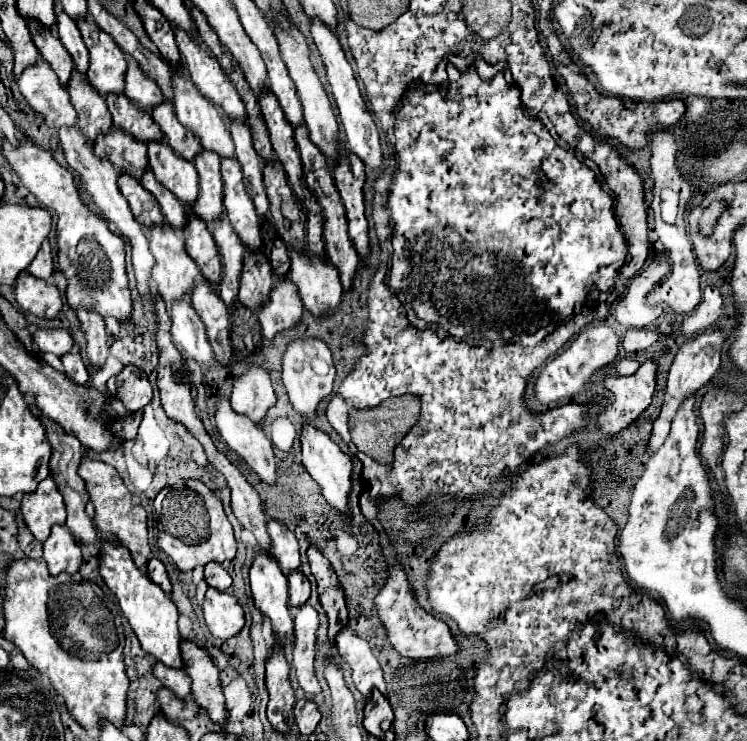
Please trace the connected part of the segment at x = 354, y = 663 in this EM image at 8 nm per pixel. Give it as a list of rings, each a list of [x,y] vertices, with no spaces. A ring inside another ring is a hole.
[[[344,628],[344,632],[336,636],[336,648],[338,648],[338,654],[350,664],[356,690],[366,700],[370,700],[374,688],[378,688],[386,696],[386,682],[382,678],[382,668],[374,658],[368,642],[358,638],[352,632],[352,628]]]

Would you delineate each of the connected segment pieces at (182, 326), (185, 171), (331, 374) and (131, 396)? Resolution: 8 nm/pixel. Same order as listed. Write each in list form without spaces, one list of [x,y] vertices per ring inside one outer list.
[[[188,300],[172,306],[172,340],[200,366],[208,366],[214,360],[204,324]]]
[[[148,144],[148,160],[156,180],[186,208],[198,200],[198,172],[192,162],[180,160],[166,144]]]
[[[306,338],[306,340],[290,342],[282,360],[282,382],[286,386],[286,392],[290,396],[294,410],[300,416],[304,416],[308,422],[314,420],[316,408],[322,402],[322,398],[328,398],[332,394],[334,378],[336,378],[336,370],[334,370],[332,354],[322,340]]]
[[[134,364],[124,366],[124,370],[108,380],[110,396],[122,400],[126,410],[138,412],[152,400],[152,386],[148,374]]]

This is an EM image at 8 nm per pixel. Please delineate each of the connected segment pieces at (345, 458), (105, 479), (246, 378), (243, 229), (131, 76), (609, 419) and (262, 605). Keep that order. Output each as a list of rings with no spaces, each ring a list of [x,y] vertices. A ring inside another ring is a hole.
[[[312,424],[304,426],[304,432],[300,436],[300,442],[302,442],[302,462],[308,470],[308,474],[320,484],[322,488],[322,496],[326,498],[326,502],[338,510],[346,520],[352,520],[352,510],[350,510],[350,504],[348,504],[348,496],[350,496],[350,490],[352,490],[352,460],[348,454],[344,454],[324,432],[316,430]]]
[[[84,456],[78,474],[84,478],[86,492],[90,494],[90,500],[92,500],[92,504],[96,508],[94,524],[96,524],[98,532],[102,536],[114,536],[114,538],[118,538],[120,544],[124,544],[130,550],[134,564],[140,570],[144,570],[144,564],[150,558],[148,528],[146,528],[146,510],[140,504],[132,504],[132,494],[128,492],[128,488],[124,486],[122,478],[118,476],[118,472],[112,466]]]
[[[250,368],[234,382],[234,390],[230,396],[230,406],[236,414],[248,416],[254,424],[262,426],[268,410],[276,404],[276,396],[272,390],[270,376],[264,368]]]
[[[224,160],[222,162],[222,180],[224,180],[224,208],[226,218],[230,220],[232,228],[240,236],[246,250],[256,252],[262,248],[260,236],[260,218],[256,216],[256,208],[246,194],[242,170],[238,160]]]
[[[136,60],[128,62],[128,72],[126,72],[126,88],[124,94],[134,102],[138,108],[150,112],[154,106],[160,106],[164,102],[164,94],[152,80],[148,80],[140,68],[136,68]]]
[[[644,362],[632,376],[608,376],[604,386],[614,394],[614,402],[600,410],[598,424],[606,434],[616,434],[634,422],[650,404],[656,386],[656,364]]]
[[[256,556],[250,568],[254,606],[272,624],[276,642],[294,640],[294,620],[288,612],[288,580],[272,556]]]

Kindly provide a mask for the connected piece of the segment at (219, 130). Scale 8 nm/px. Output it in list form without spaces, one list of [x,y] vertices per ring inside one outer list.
[[[184,66],[172,72],[172,88],[174,88],[174,112],[180,124],[200,140],[206,152],[214,152],[220,158],[234,158],[236,154],[230,138],[230,130],[226,126],[228,122],[220,116],[220,112],[216,112],[216,108],[212,108],[212,104],[208,104],[208,100],[200,100],[200,92],[192,88],[192,80],[188,80],[188,72],[184,72]]]

